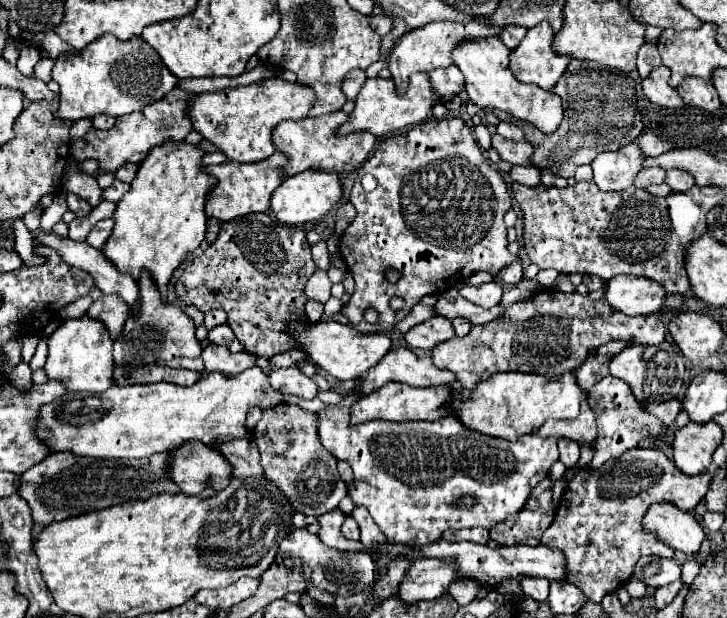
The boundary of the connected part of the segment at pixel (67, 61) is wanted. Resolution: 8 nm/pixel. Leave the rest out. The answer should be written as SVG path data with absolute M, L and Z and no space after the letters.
M102 36L76 54L60 54L52 68L52 80L60 86L60 108L56 116L72 122L94 118L98 114L118 118L136 112L160 100L178 82L144 40L132 38L120 42L114 36Z

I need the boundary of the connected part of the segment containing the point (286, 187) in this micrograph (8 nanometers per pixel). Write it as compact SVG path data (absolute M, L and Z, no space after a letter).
M300 172L296 176L284 178L282 184L274 190L270 198L270 210L280 224L286 226L302 226L306 222L316 222L324 214L330 212L332 206L338 204L342 198L342 188L338 182L338 174L324 174L324 172Z

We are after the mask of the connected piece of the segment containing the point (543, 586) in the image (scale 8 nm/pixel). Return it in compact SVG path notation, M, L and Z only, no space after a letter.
M526 576L524 580L520 580L520 586L522 586L522 590L524 590L526 596L530 596L530 598L534 598L538 602L542 602L542 600L548 598L548 586L550 586L550 582L544 580L544 578Z

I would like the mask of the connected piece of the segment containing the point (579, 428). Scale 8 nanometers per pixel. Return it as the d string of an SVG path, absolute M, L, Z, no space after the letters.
M584 400L584 420L582 416L576 420L546 420L538 430L540 436L554 438L570 438L574 442L594 442L596 440L596 416Z

